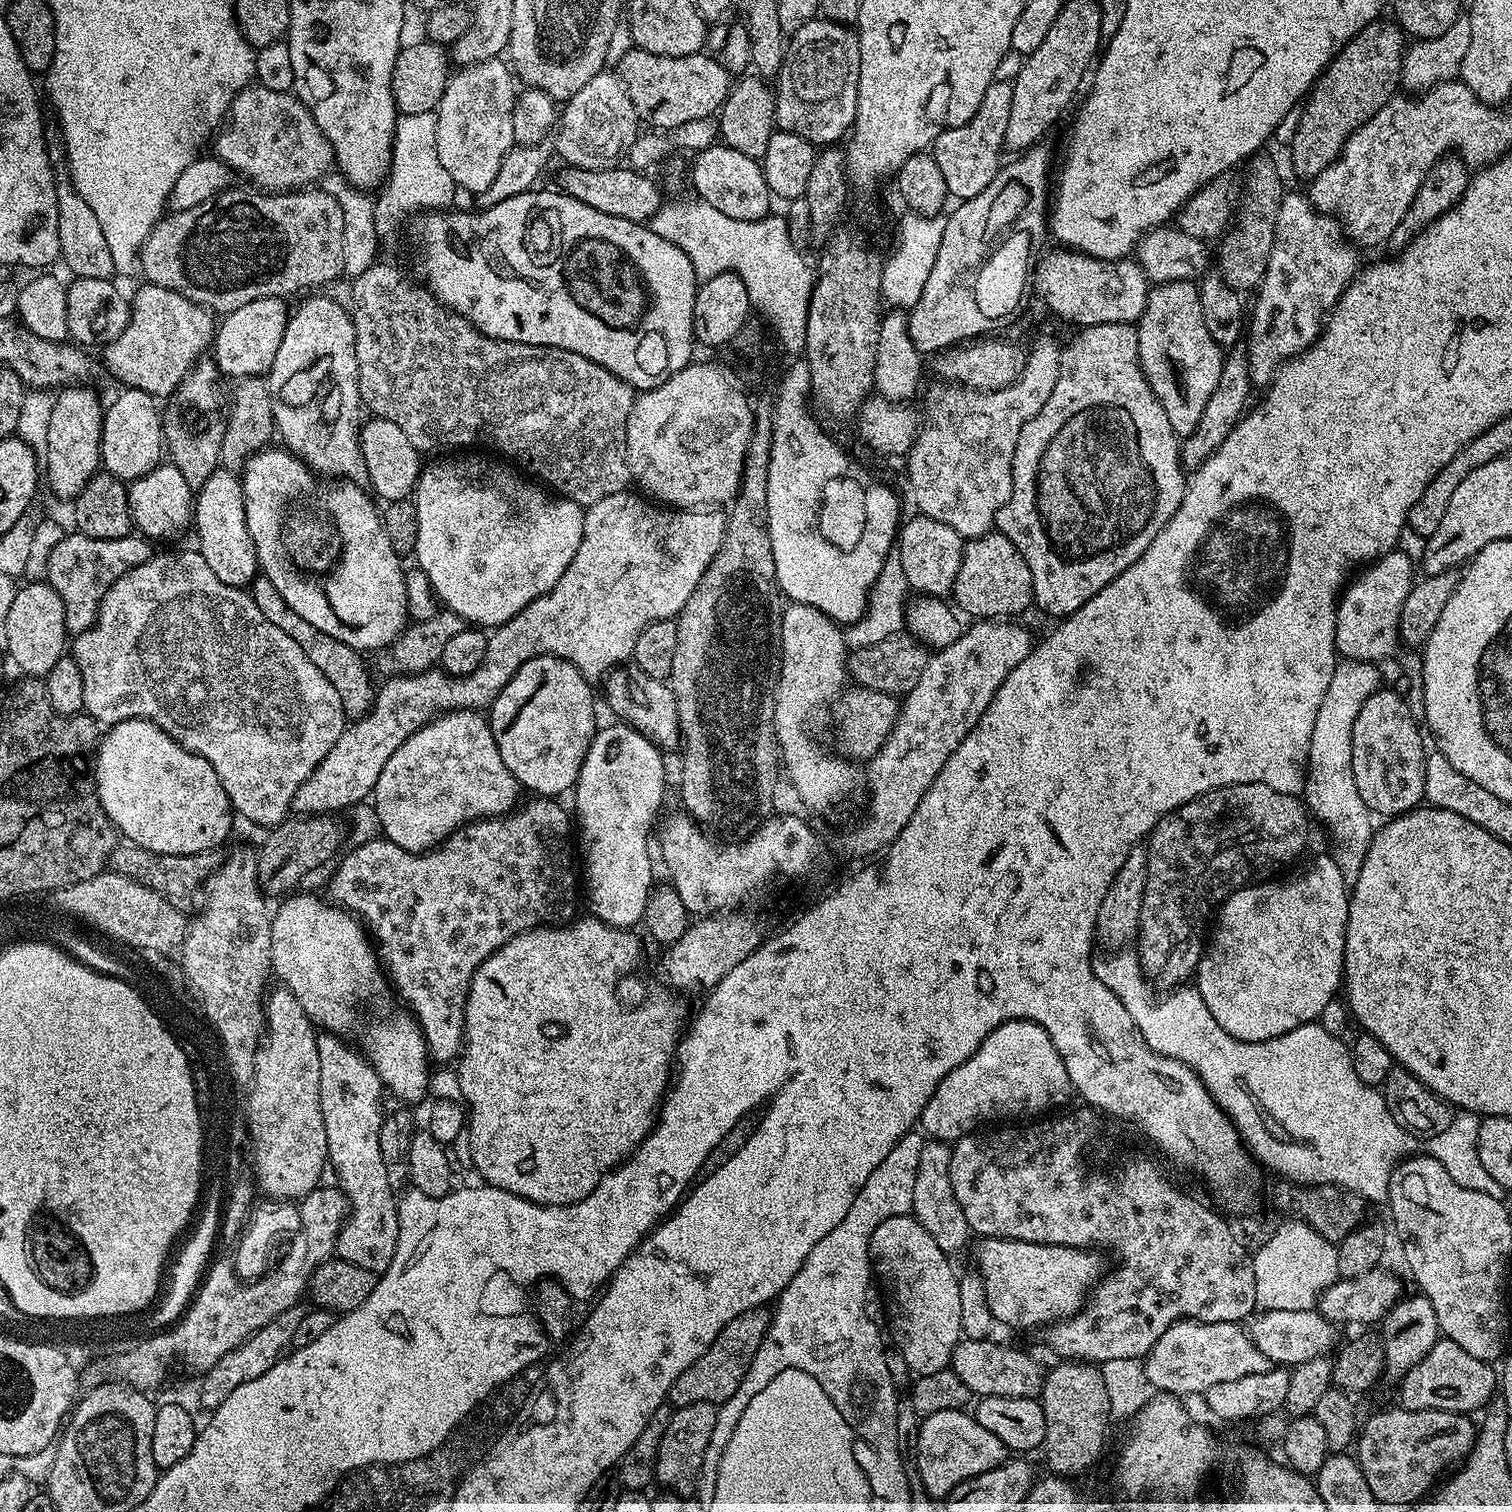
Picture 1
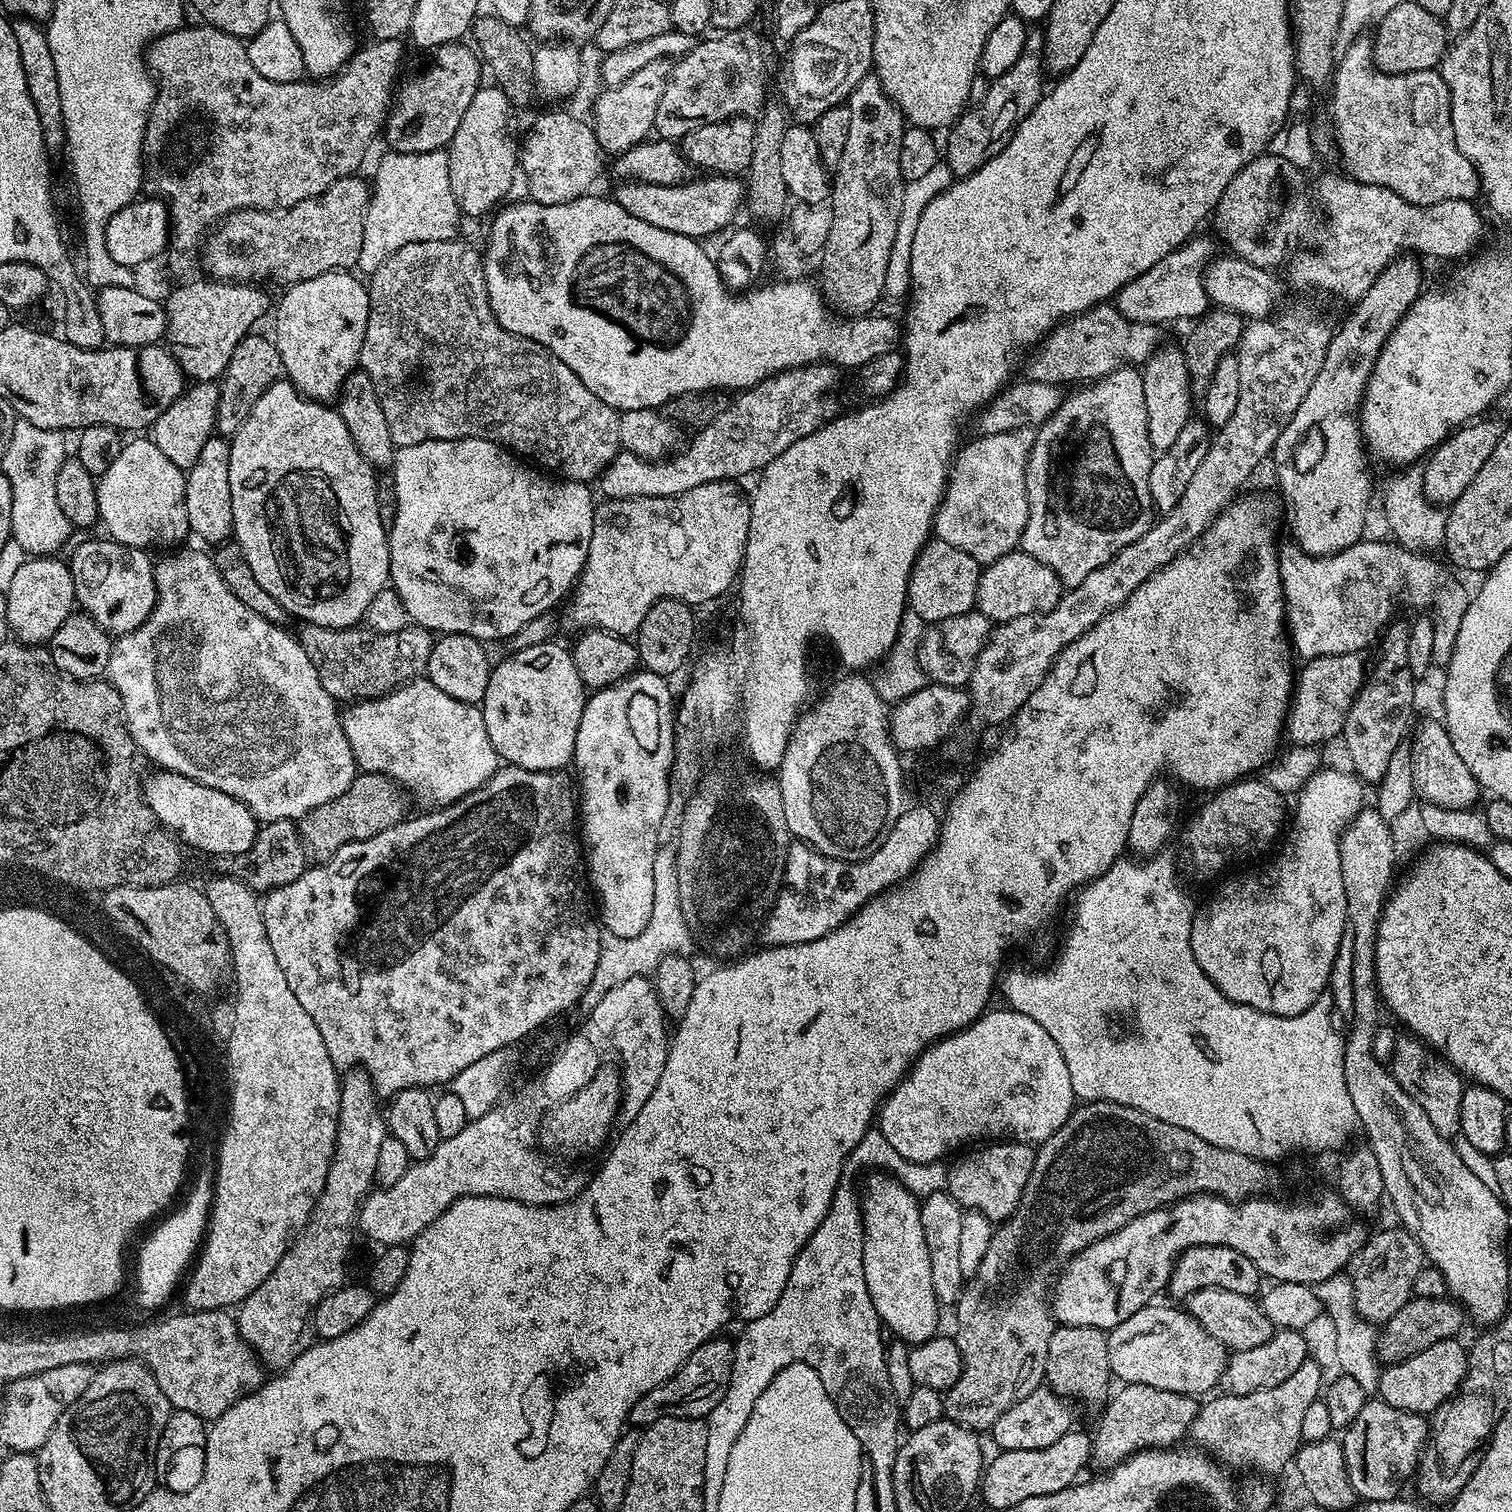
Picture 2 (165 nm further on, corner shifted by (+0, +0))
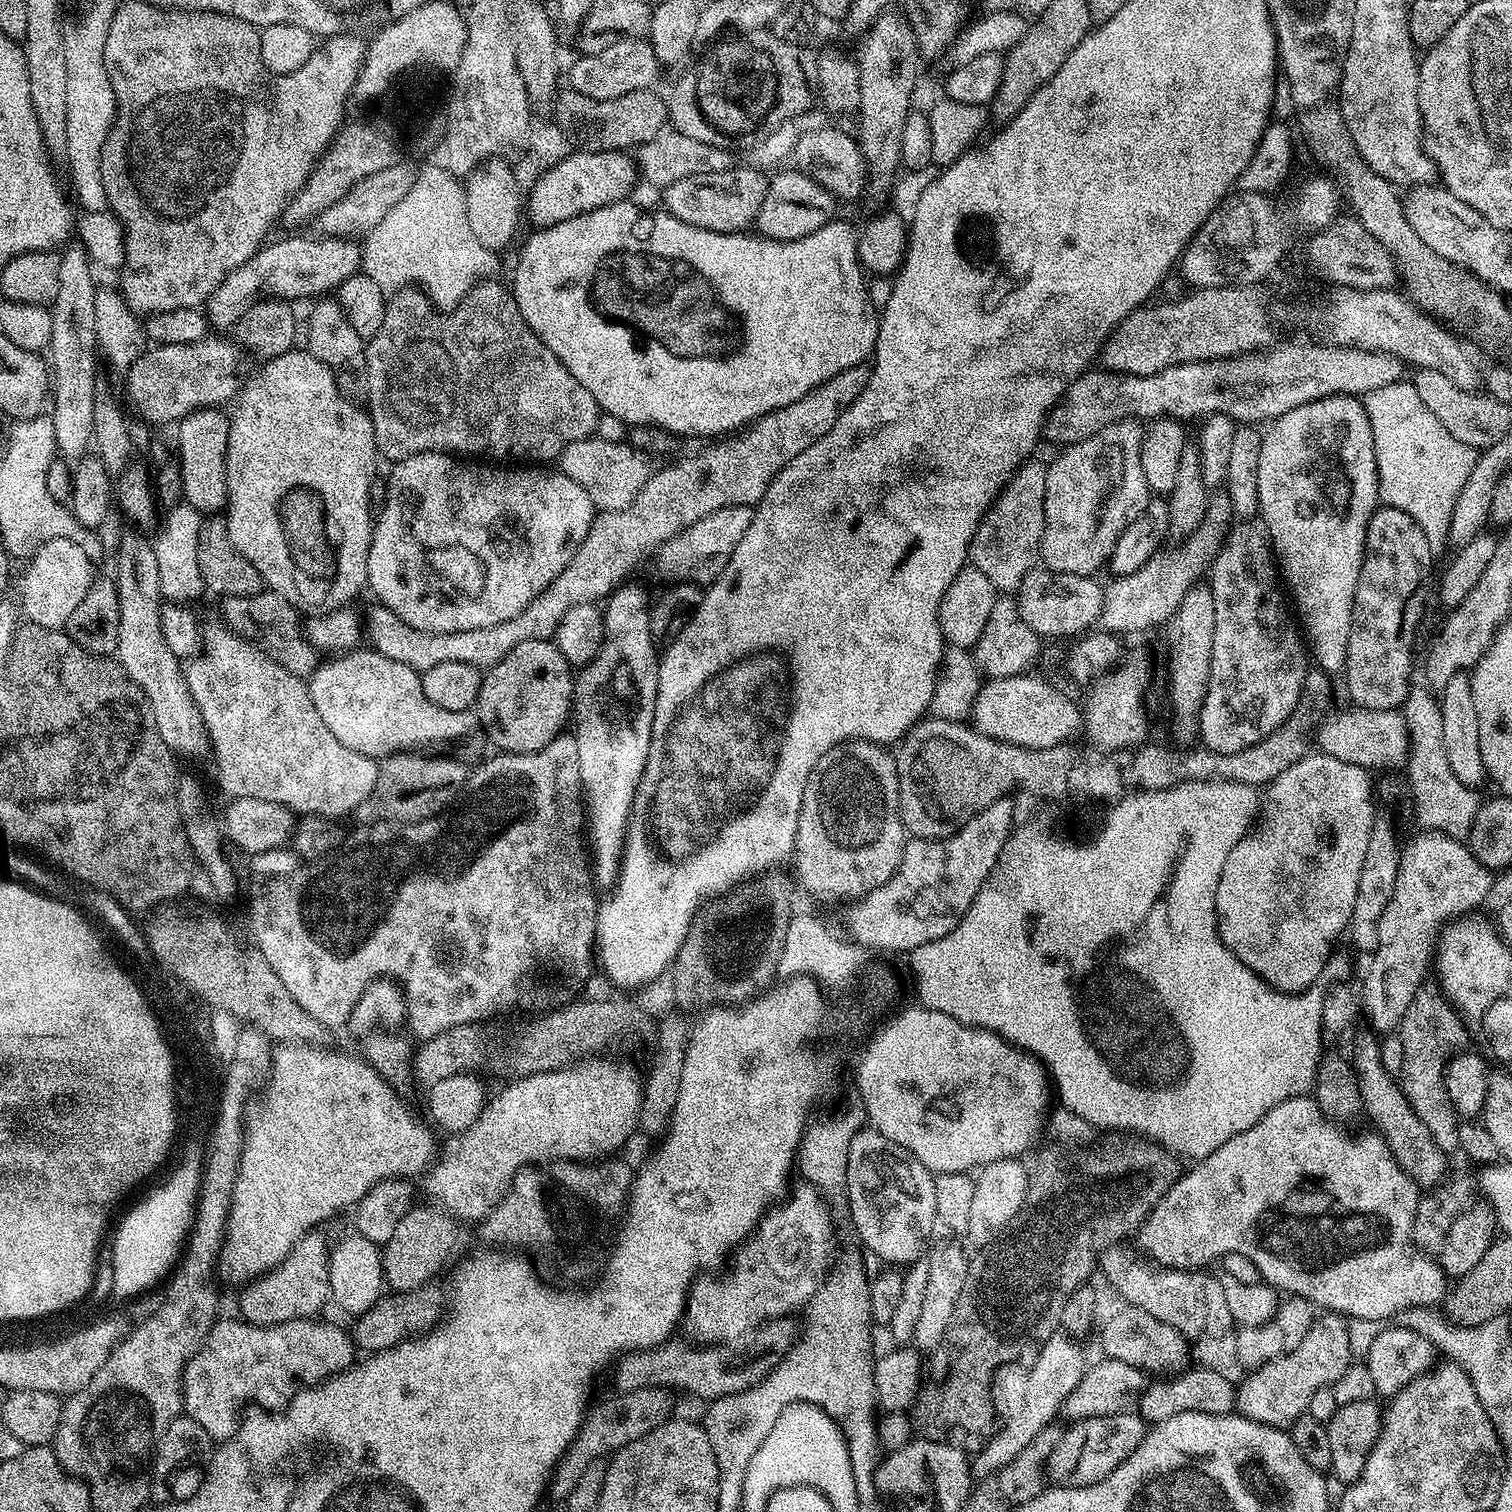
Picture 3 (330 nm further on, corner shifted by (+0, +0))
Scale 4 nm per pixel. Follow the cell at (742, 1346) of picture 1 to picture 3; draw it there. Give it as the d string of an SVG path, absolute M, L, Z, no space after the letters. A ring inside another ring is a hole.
M639 1388L633 1392L620 1392L609 1400L604 1400L596 1409L585 1415L580 1424L580 1432L568 1448L563 1458L556 1463L552 1479L548 1481L547 1499L567 1501L568 1495L578 1486L578 1478L586 1474L592 1464L599 1464L605 1458L611 1457L618 1450L630 1446L642 1434L650 1434L667 1420L673 1419L672 1396L673 1393L666 1388Z

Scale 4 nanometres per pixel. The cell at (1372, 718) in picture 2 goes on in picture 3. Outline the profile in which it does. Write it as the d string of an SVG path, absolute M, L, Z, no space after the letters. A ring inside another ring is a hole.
M1377 507L1366 526L1362 570L1354 594L1350 642L1342 679L1353 705L1366 710L1399 709L1404 703L1412 677L1412 647L1428 600L1434 553L1422 526L1406 510Z

